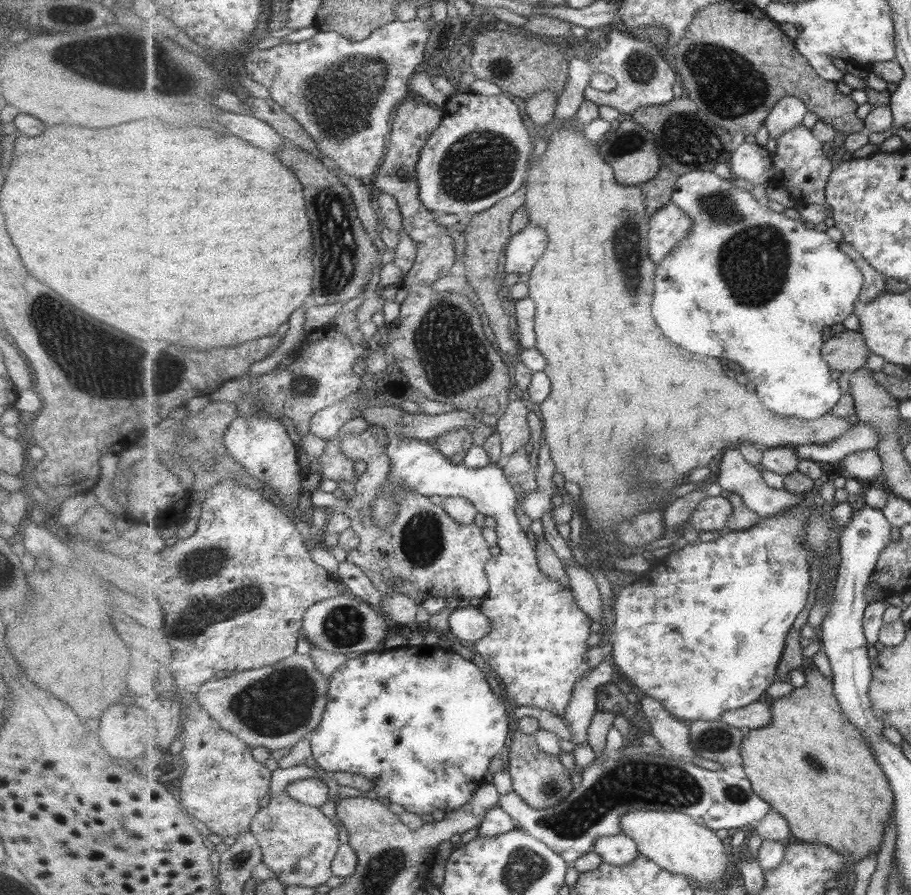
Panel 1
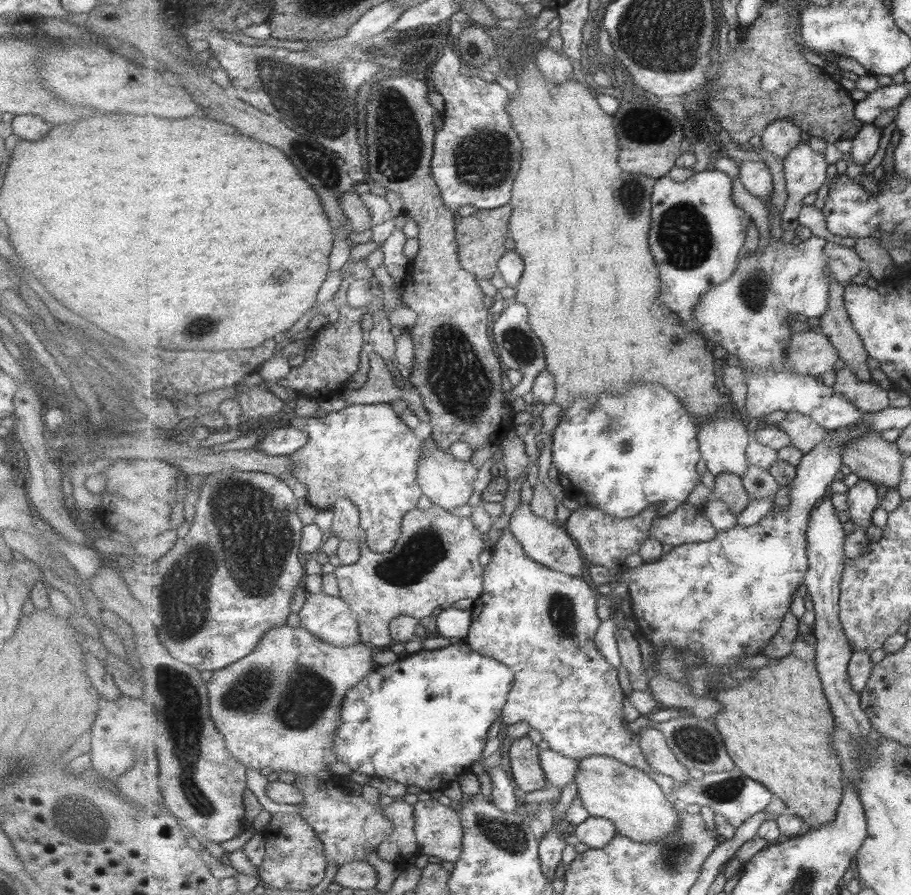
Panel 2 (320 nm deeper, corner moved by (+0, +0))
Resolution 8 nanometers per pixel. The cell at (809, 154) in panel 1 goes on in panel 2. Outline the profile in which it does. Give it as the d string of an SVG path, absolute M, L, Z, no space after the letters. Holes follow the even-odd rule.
M809 143L798 144L783 162L788 200L781 213L783 231L794 231L799 223L799 215L803 209L803 198L817 193L827 182L827 160L809 146Z

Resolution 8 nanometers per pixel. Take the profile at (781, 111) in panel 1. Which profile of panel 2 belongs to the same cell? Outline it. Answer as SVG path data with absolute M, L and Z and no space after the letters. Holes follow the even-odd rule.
M780 118L764 130L761 143L766 150L784 162L789 153L801 144L801 131L801 127L792 118Z

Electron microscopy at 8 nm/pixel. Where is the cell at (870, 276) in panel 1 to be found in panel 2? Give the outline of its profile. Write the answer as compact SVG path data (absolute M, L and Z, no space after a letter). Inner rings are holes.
M828 242L824 246L825 257L829 259L831 274L841 284L849 285L850 280L866 267L854 249Z

